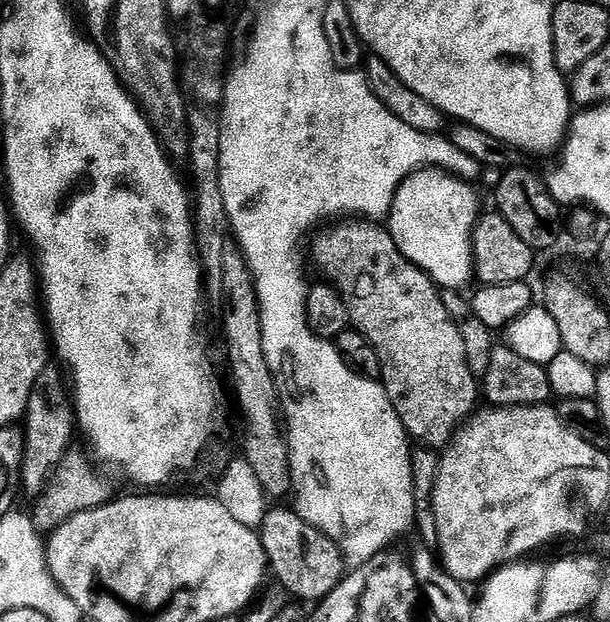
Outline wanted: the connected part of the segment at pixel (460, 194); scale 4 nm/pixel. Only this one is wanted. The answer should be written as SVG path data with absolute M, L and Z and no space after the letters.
M418 169L401 183L385 225L393 243L422 273L428 273L440 290L462 290L473 281L471 233L481 216L470 184L441 169Z

